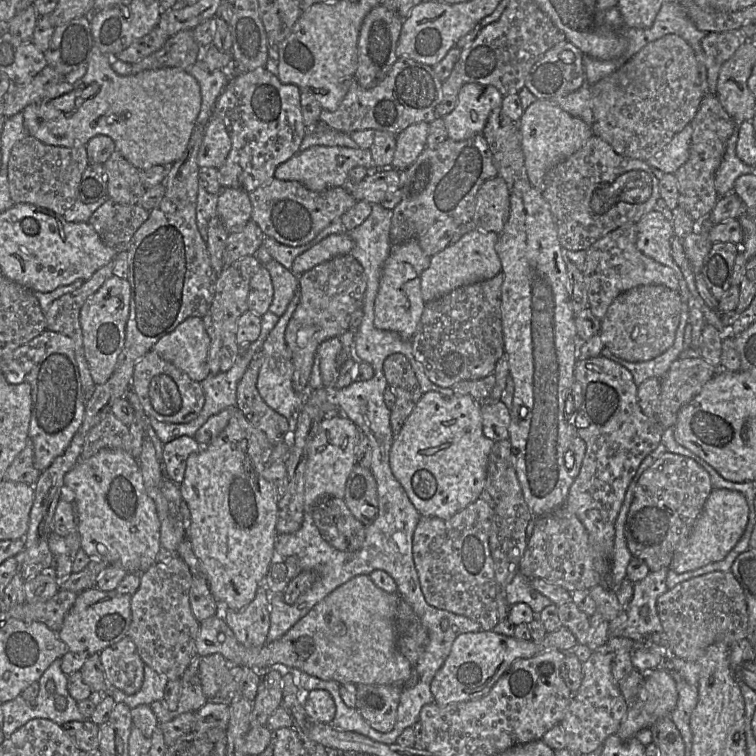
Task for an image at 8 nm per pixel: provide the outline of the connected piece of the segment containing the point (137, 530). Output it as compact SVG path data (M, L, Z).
M102 449L78 463L65 475L65 497L70 497L76 510L76 531L81 549L90 560L100 559L120 566L128 573L142 574L156 562L160 545L160 521L153 500L148 496L138 459L121 449Z

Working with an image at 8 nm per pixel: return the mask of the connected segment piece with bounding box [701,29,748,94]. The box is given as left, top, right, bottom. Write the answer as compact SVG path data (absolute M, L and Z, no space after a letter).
M741 30L711 32L704 36L701 46L705 54L709 93L716 94L718 77L722 65L730 59L747 40Z

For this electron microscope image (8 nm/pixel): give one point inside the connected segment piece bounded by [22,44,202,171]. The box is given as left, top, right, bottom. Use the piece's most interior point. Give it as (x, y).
(150, 116)

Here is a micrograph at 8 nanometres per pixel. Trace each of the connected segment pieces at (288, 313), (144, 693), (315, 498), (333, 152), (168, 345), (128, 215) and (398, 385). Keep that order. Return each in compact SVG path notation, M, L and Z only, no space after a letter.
M297 290L288 304L286 311L279 317L276 325L264 341L261 349L264 354L264 360L260 367L256 383L257 390L264 402L286 419L294 419L295 415L302 407L309 391L309 389L306 389L303 392L297 392L292 387L294 365L292 362L291 351L288 348L284 337L288 322L297 308L299 300L299 290Z
M144 664L144 680L141 689L137 693L127 695L119 689L109 688L108 695L115 703L124 703L130 709L133 709L140 705L150 705L155 701L161 701L167 682L166 677L157 674Z
M326 416L313 437L307 456L304 479L304 511L309 511L323 498L343 499L346 481L356 465L356 446L360 439L358 427L346 416Z
M315 145L298 152L280 164L275 170L274 178L283 181L297 181L311 191L321 192L330 188L343 187L349 171L357 166L365 167L369 171L376 170L369 149Z
M188 317L152 347L161 358L172 363L196 382L209 374L207 363L209 338L202 318Z
M108 198L89 218L103 244L114 252L128 251L138 228L148 219L149 211L141 205L123 205Z
M401 353L389 355L383 364L383 372L396 396L390 409L390 424L396 437L423 393L408 358Z

